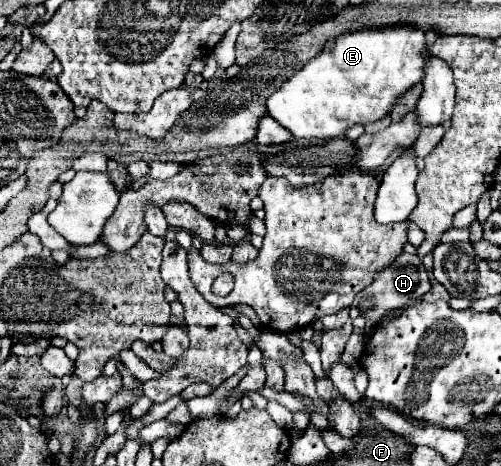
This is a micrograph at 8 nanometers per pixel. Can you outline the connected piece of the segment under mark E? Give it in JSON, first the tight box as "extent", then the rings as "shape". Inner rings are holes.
{"extent":[268,25,426,141],"shape":[[[406,25],[340,35],[270,95],[268,113],[296,139],[316,141],[344,137],[356,123],[380,121],[390,115],[404,91],[422,81],[426,65],[422,39],[422,31]]]}

